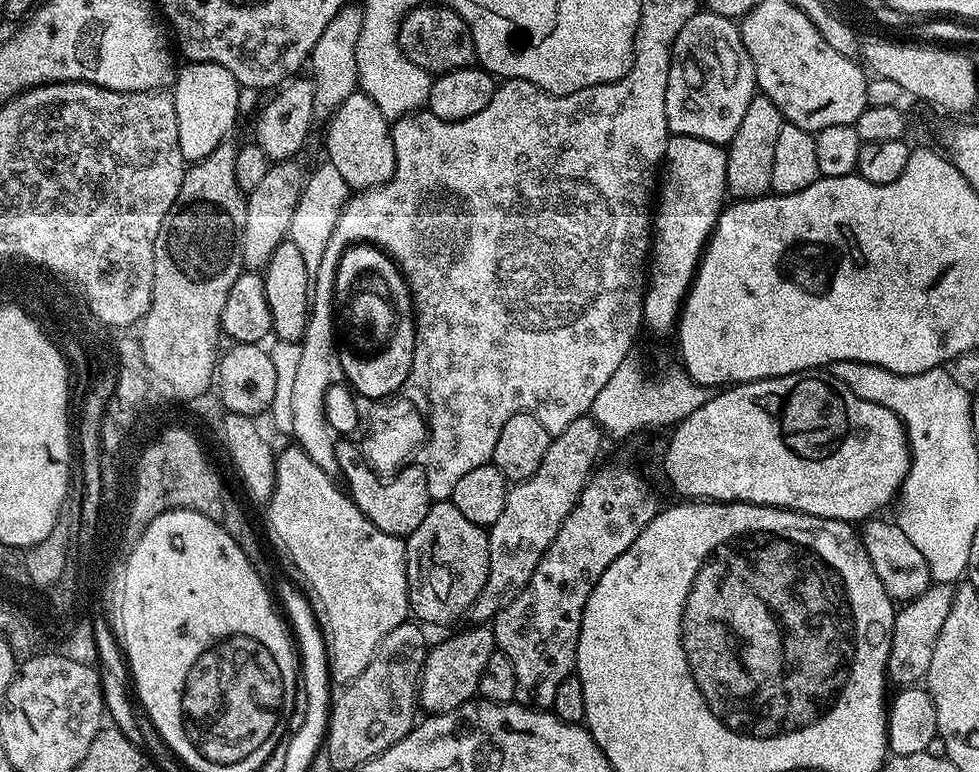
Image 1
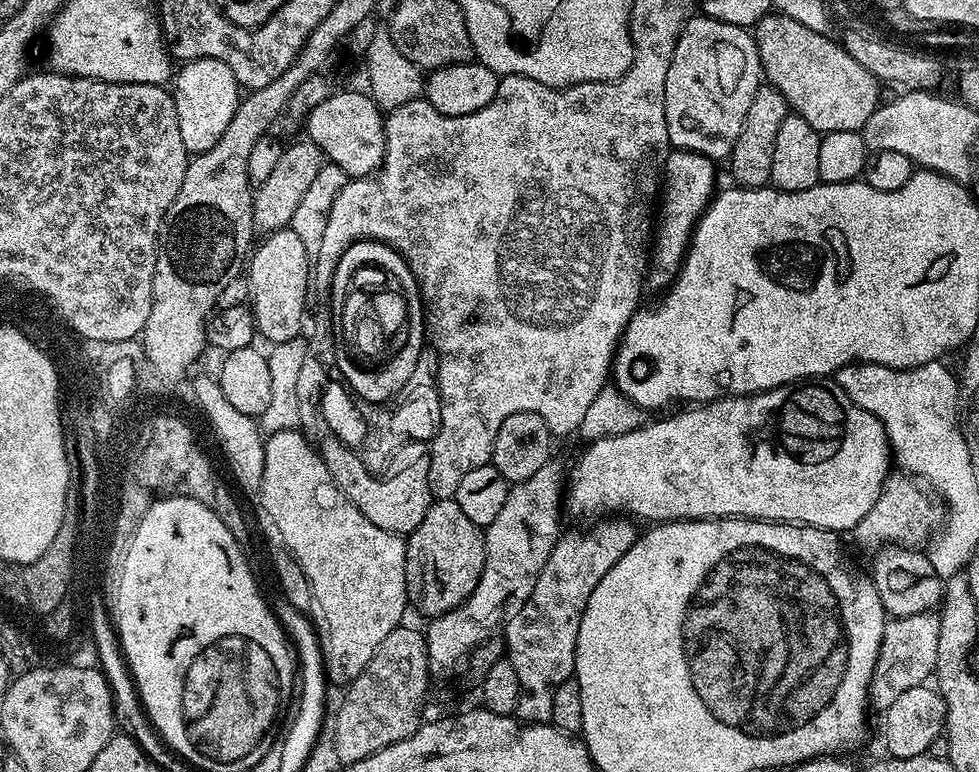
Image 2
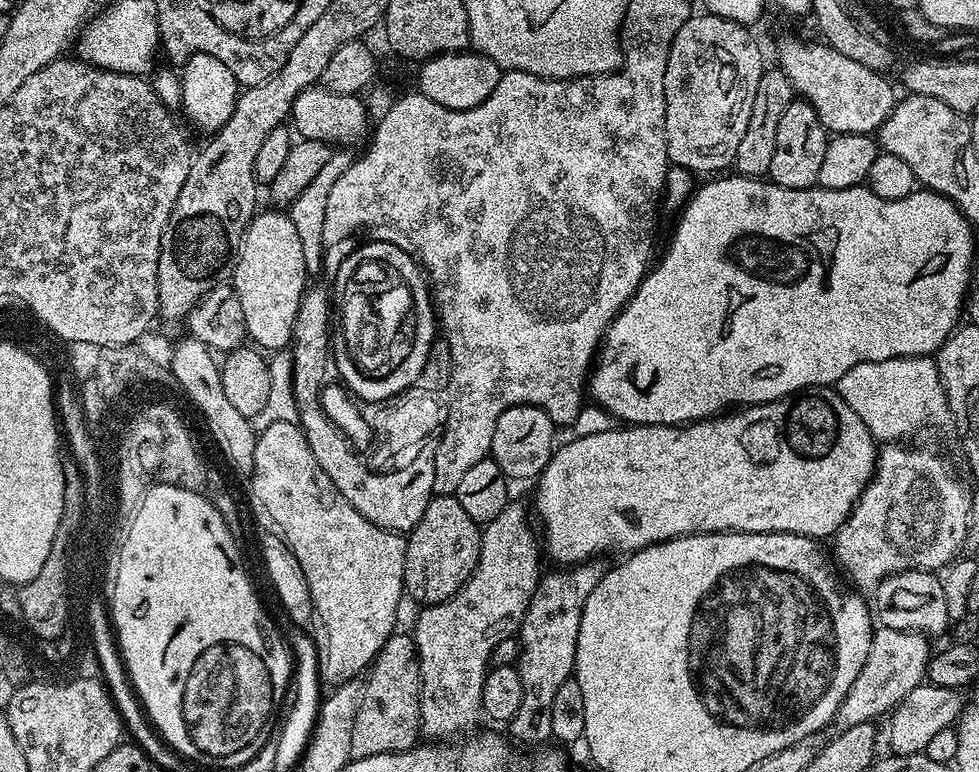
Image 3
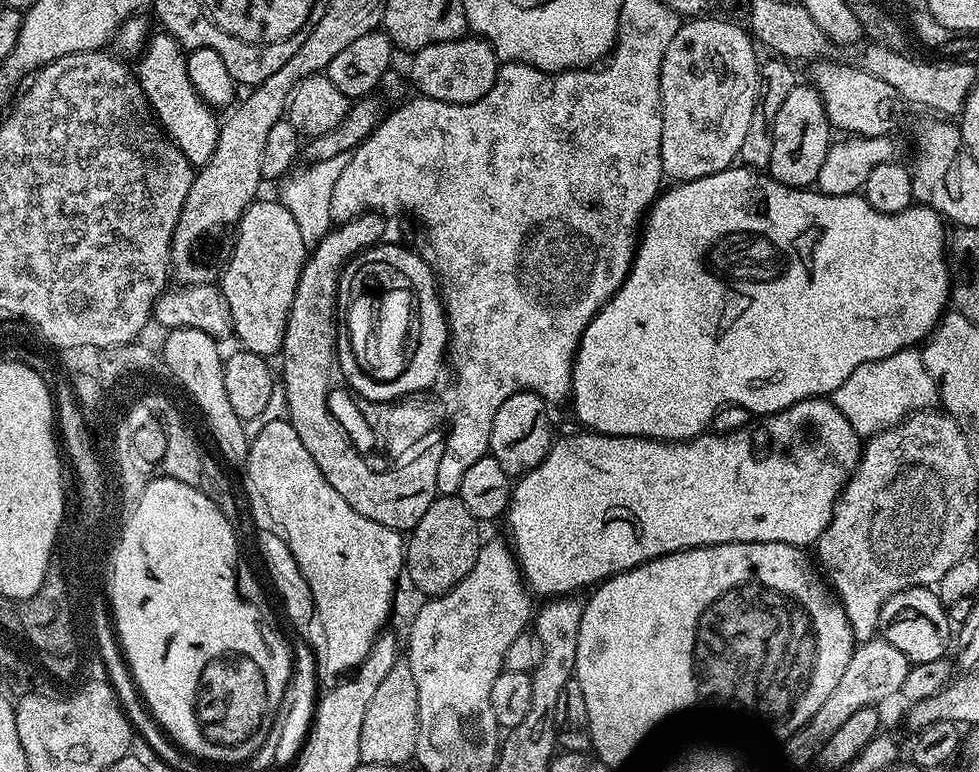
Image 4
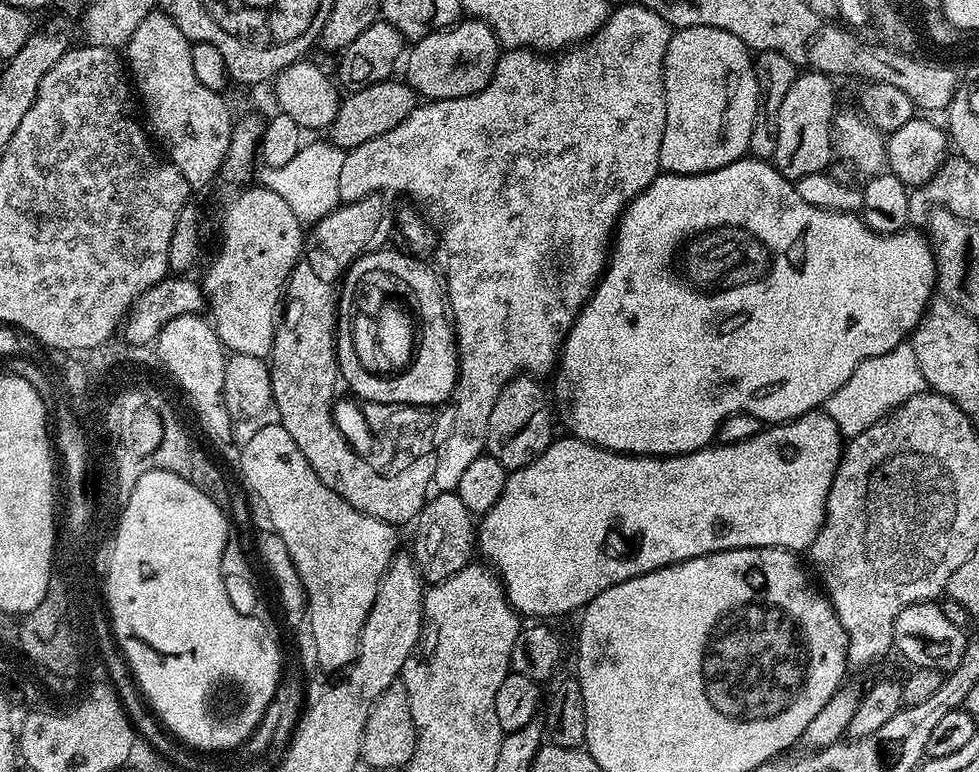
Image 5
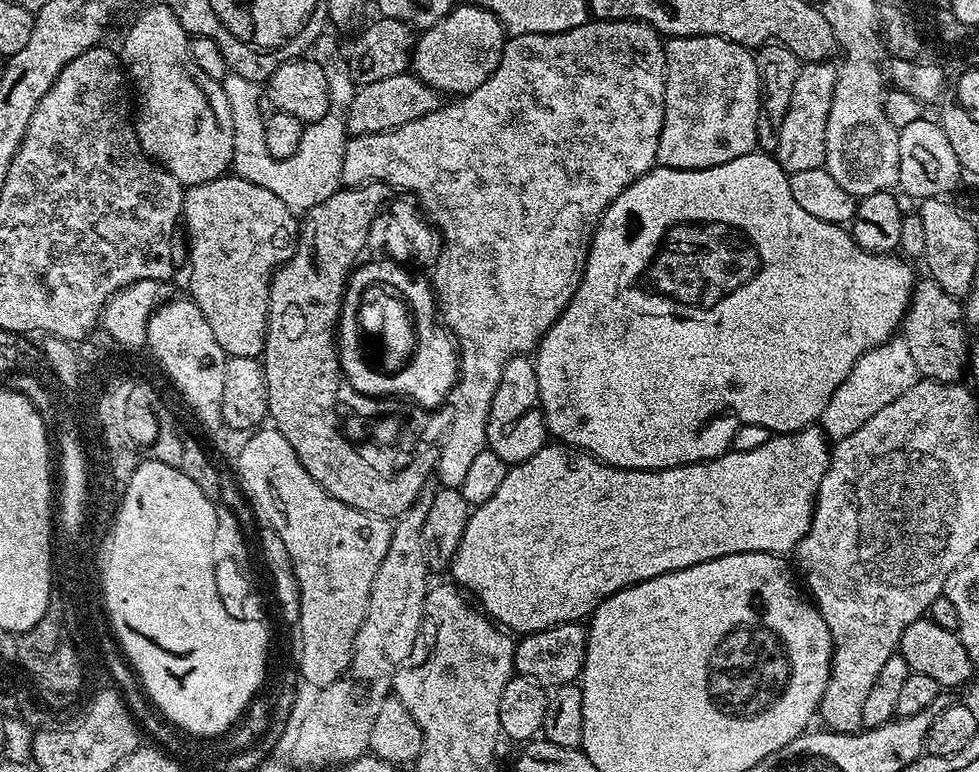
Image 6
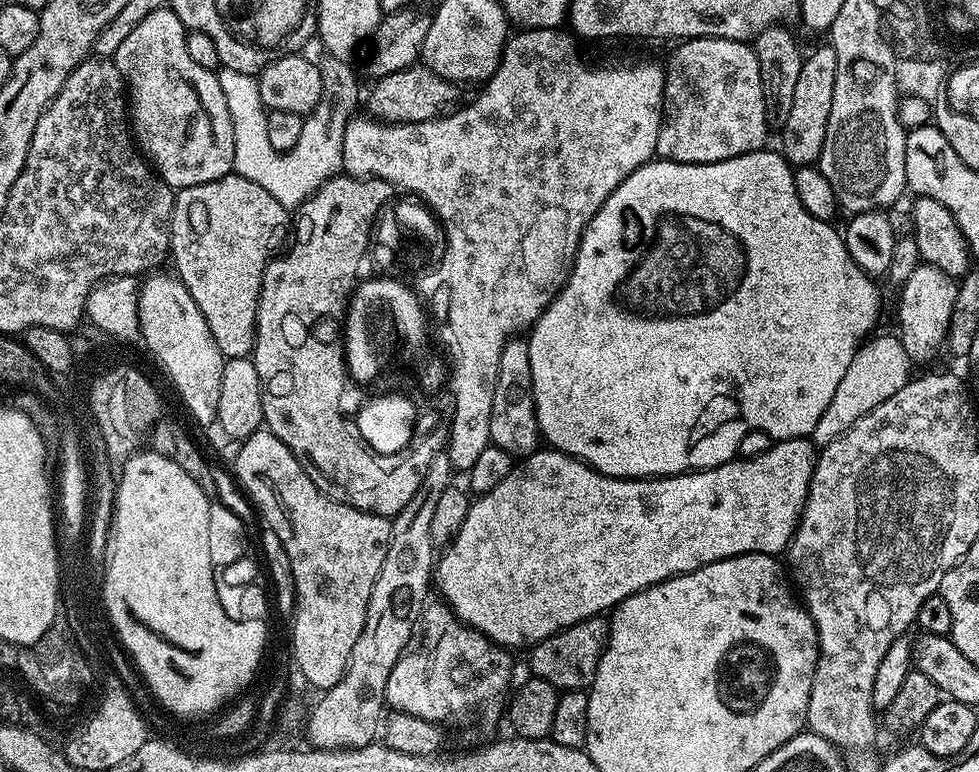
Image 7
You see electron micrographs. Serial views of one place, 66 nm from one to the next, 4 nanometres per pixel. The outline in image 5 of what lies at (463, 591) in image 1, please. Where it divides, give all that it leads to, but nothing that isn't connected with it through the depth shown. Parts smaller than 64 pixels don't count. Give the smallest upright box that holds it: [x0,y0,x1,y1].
[410,492,478,585]

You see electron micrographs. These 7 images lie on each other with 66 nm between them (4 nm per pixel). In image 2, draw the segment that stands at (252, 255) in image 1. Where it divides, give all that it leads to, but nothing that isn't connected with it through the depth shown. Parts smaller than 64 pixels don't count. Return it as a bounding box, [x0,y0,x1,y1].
[252,138,325,234]

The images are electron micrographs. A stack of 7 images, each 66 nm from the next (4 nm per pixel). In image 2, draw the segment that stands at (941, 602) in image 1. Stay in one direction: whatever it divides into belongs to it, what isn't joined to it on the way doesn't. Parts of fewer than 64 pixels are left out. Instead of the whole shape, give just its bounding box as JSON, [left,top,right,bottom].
[868,616,938,710]

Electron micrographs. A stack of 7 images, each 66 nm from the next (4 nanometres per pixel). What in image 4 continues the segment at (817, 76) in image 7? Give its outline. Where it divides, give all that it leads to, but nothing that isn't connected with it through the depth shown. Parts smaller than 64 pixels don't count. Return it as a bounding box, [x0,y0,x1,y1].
[767,82,834,188]

